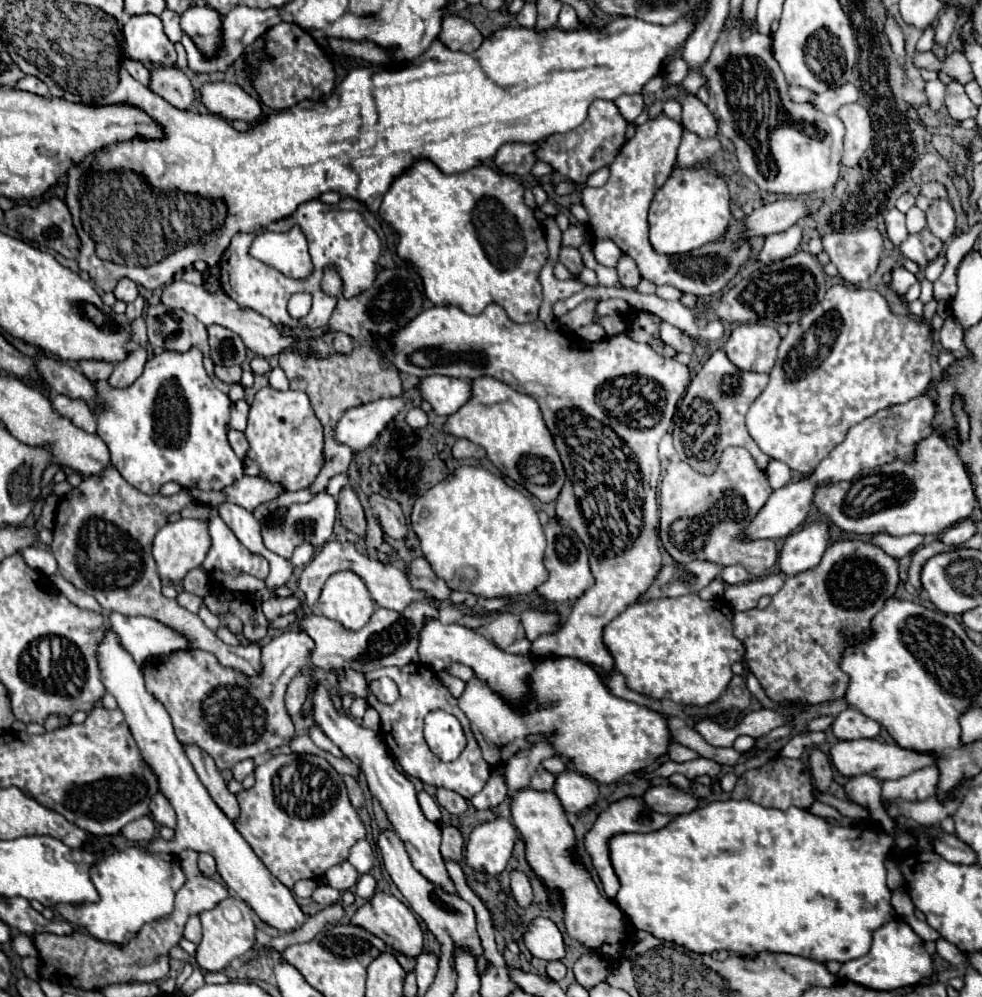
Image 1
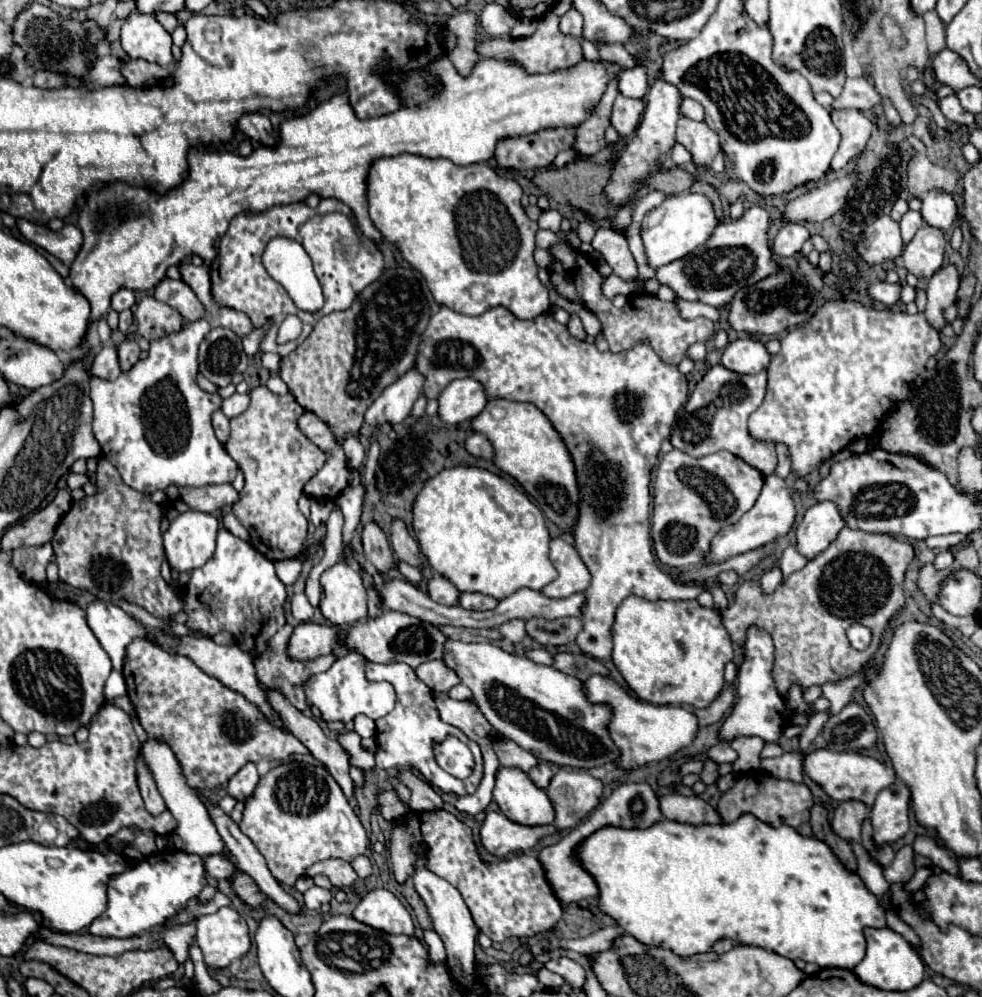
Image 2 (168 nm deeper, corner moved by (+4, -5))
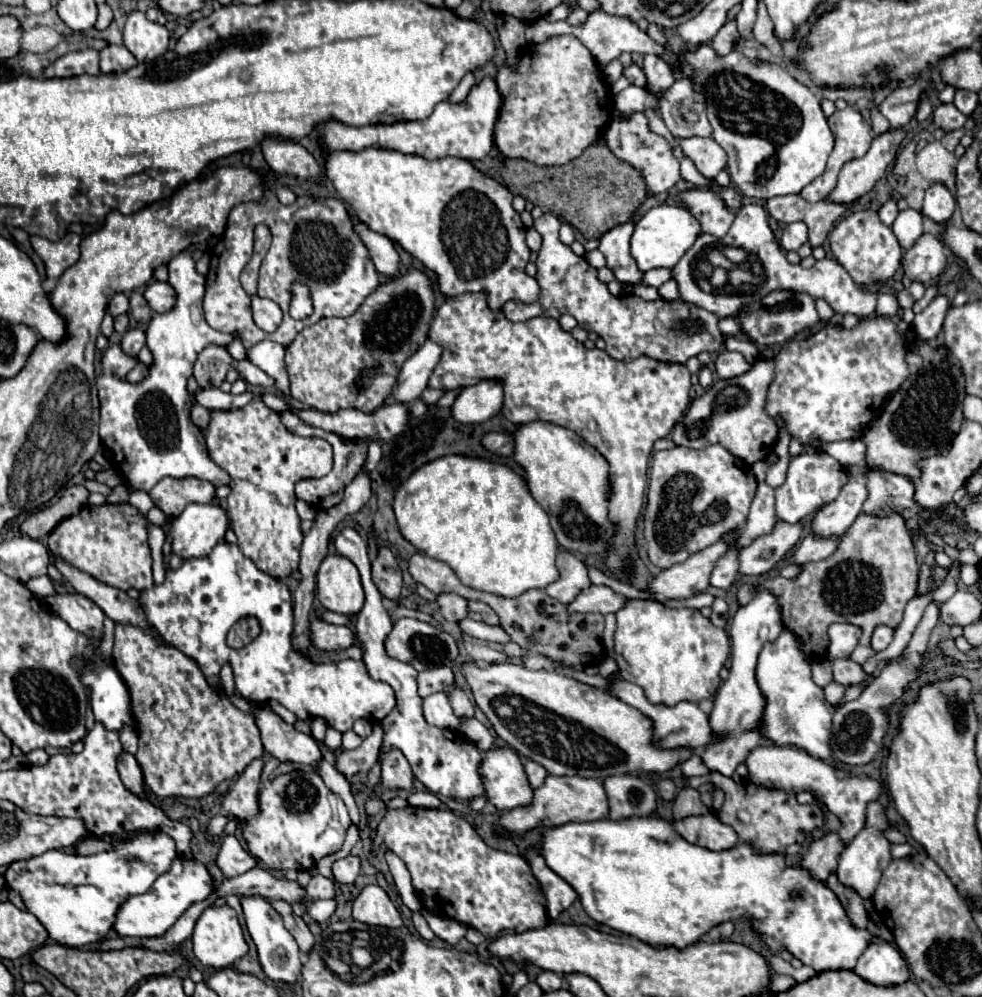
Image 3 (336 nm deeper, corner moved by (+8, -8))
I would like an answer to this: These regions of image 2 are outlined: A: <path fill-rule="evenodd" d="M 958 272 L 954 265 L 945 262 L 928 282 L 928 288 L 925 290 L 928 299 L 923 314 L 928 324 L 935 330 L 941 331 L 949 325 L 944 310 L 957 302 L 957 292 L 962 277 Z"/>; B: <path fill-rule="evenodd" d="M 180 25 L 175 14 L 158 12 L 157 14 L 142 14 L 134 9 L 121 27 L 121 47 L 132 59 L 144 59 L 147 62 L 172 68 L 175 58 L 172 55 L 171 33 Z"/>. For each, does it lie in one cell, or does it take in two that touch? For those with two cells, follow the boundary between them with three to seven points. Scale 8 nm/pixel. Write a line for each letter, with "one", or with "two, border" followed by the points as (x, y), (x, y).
A: one
B: two, border (155, 14), (155, 19), (170, 33)

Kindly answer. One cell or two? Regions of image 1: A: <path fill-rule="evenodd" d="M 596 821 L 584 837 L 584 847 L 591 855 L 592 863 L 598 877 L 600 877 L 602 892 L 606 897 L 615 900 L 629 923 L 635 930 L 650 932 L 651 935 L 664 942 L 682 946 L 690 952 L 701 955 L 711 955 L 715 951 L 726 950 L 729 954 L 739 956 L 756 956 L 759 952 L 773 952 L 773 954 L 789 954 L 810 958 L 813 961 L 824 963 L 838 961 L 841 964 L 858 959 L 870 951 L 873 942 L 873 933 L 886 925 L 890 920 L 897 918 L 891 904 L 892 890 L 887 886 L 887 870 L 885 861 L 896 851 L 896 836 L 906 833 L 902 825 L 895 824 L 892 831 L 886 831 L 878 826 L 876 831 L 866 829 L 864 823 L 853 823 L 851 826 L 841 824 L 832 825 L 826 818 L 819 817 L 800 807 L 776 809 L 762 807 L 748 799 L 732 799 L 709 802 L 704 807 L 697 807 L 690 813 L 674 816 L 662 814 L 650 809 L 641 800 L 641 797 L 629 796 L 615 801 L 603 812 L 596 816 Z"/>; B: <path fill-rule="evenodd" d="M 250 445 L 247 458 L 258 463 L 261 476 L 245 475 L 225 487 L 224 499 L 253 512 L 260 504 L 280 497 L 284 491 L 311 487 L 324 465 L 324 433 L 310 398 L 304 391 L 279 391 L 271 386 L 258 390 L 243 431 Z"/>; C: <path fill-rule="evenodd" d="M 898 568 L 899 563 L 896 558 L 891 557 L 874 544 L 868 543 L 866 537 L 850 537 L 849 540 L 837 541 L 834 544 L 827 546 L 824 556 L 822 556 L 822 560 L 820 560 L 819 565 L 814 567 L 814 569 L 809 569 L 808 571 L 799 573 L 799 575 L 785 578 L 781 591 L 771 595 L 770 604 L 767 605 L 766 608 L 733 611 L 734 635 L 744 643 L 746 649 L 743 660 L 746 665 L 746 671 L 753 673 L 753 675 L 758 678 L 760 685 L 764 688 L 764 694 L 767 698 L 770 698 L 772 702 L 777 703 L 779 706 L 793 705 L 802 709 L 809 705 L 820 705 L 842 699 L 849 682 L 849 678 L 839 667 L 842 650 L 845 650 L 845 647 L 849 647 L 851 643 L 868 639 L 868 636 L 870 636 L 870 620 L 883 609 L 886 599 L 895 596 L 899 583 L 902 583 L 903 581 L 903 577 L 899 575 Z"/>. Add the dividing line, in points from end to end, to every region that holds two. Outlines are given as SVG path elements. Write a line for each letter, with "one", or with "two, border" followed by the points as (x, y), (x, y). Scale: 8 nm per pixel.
A: two, border (675, 816), (657, 830), (622, 832), (608, 842), (609, 860), (619, 882), (615, 899)
B: two, border (261, 476), (270, 481), (277, 482), (285, 490)
C: one

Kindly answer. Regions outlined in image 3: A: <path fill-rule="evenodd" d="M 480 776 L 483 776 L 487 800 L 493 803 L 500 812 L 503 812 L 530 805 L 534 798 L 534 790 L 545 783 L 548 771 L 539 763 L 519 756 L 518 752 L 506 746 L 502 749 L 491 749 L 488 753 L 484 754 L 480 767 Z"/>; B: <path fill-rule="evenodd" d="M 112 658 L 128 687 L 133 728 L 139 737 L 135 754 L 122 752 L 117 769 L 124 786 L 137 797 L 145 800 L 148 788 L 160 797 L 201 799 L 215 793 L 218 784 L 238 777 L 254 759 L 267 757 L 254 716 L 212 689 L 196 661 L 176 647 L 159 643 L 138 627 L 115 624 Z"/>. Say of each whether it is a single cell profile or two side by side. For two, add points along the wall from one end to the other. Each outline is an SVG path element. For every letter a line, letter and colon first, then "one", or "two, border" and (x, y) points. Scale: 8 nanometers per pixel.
A: two, border (521, 756), (520, 759), (527, 781), (534, 789)
B: two, border (135, 754), (135, 759), (143, 773), (145, 788)

